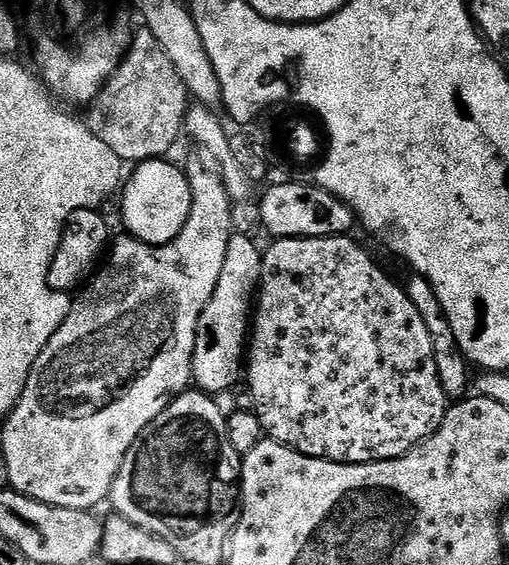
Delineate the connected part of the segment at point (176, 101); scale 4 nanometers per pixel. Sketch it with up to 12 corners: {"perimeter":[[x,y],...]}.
{"perimeter":[[147,28],[87,107],[126,164],[164,158],[190,97]]}

